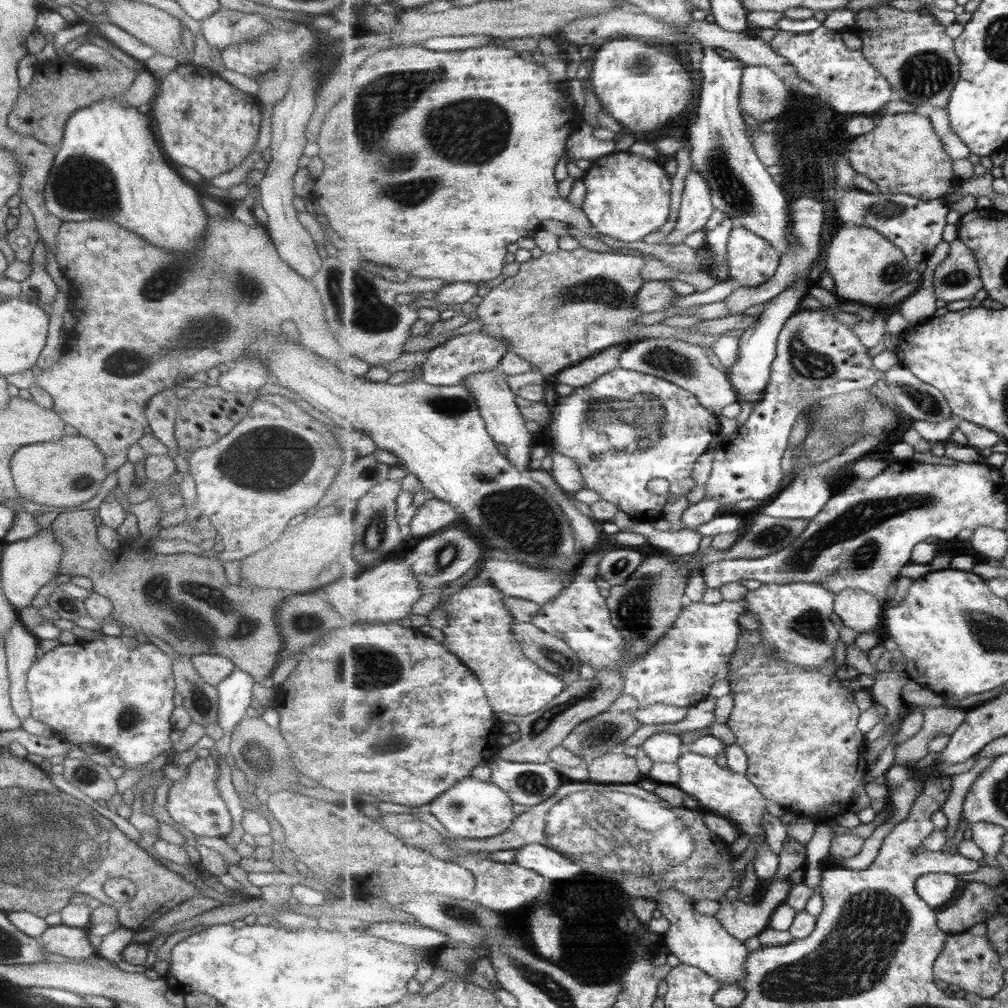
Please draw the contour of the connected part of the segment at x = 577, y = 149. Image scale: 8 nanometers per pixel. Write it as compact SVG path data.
M584 122L578 126L573 136L569 138L568 161L577 162L577 160L585 159L594 161L613 153L616 140L597 140L593 136L593 129L588 123Z

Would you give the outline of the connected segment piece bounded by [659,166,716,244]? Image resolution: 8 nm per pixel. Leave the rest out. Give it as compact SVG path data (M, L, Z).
M693 166L685 178L681 204L675 227L667 239L659 243L683 243L688 234L703 230L716 212L711 187L705 176L693 169Z

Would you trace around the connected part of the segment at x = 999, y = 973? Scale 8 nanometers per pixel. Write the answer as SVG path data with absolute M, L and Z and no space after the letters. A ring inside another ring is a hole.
M967 932L948 933L948 942L942 956L935 963L936 978L946 982L953 989L973 992L982 999L993 998L1005 988L1005 968L1001 966L1000 954L994 949L987 936Z

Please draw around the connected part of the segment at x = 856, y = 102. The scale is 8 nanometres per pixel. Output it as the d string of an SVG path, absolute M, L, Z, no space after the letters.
M823 26L810 33L777 30L769 43L777 54L788 60L797 75L811 84L818 96L837 112L872 116L880 113L881 109L896 99L893 86L887 82L881 71L873 66L864 50L847 48L840 31L831 31Z

